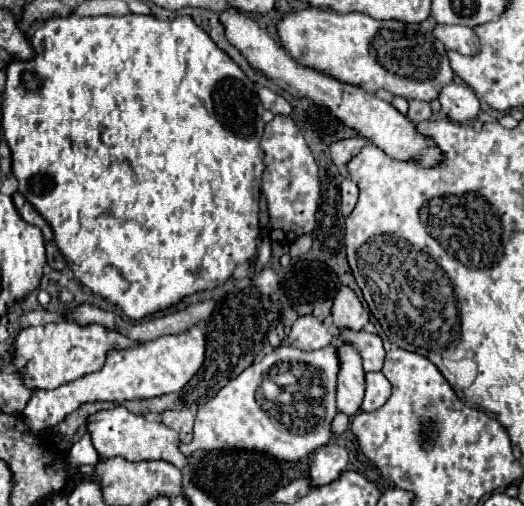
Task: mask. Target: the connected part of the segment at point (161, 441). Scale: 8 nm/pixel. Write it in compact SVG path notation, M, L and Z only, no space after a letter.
M116 407L112 411L100 411L88 419L88 433L92 435L92 443L100 457L124 457L130 461L142 461L142 459L164 459L172 463L174 467L182 469L188 461L186 455L180 451L180 439L178 433L170 427L166 427L160 421L148 421L142 415L130 413L126 407Z

